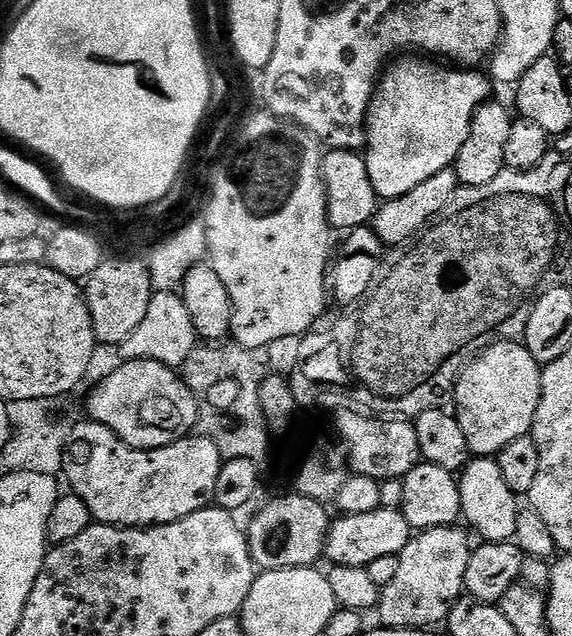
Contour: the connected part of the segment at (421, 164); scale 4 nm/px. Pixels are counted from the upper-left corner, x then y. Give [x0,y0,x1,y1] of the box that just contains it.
[365,55,492,197]

